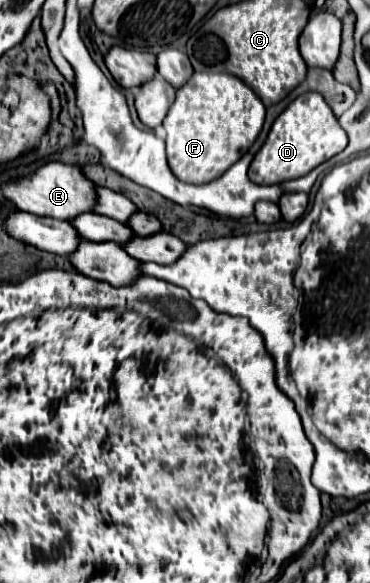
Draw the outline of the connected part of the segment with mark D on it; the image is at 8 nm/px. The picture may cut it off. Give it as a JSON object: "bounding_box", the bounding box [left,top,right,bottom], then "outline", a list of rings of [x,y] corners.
{"bounding_box":[250,94,348,184],"outline":[[[316,94],[298,96],[272,124],[270,134],[250,164],[250,180],[256,184],[278,184],[308,174],[312,168],[342,152],[348,144],[348,136],[338,124],[332,108]]]}

